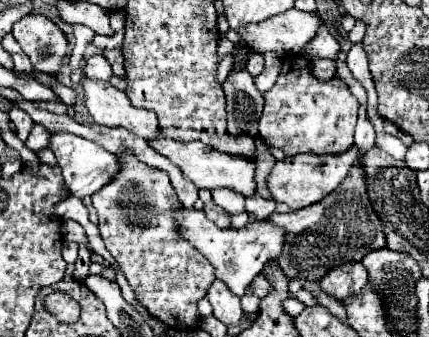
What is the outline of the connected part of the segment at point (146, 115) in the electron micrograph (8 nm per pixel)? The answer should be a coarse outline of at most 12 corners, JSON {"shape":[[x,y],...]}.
{"shape":[[84,76],[86,108],[96,124],[142,138],[160,134],[150,110],[124,92]]}

